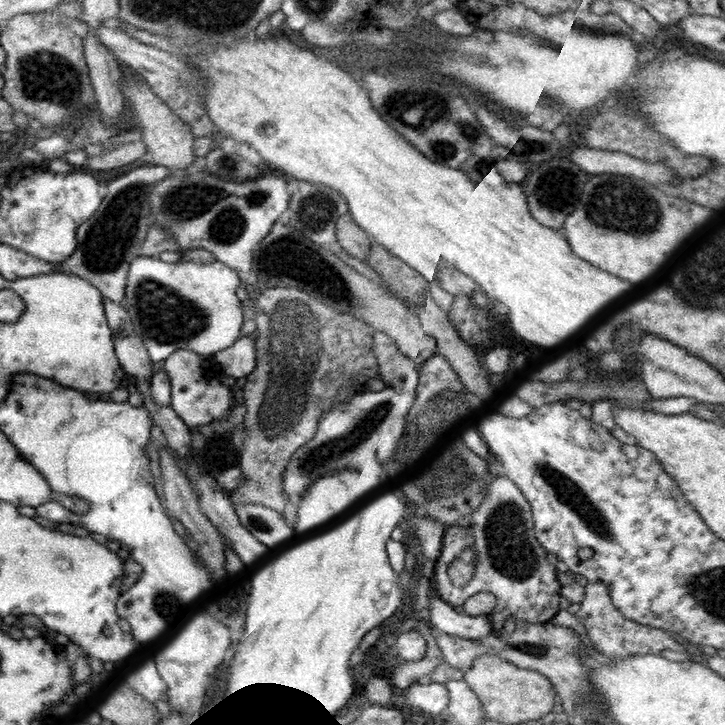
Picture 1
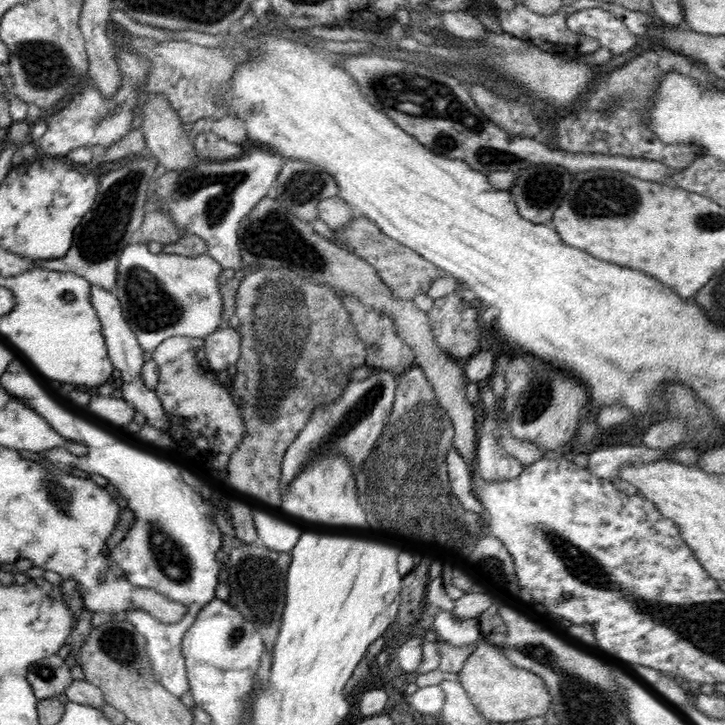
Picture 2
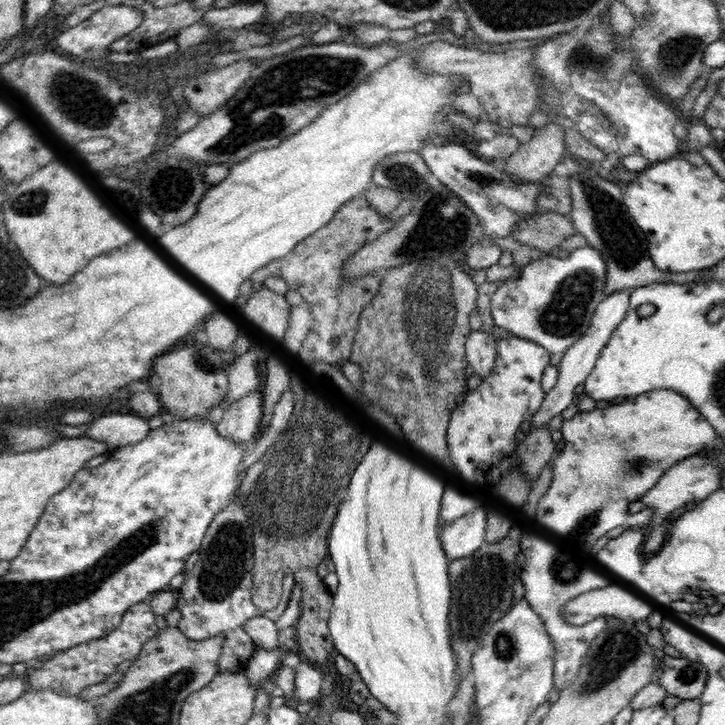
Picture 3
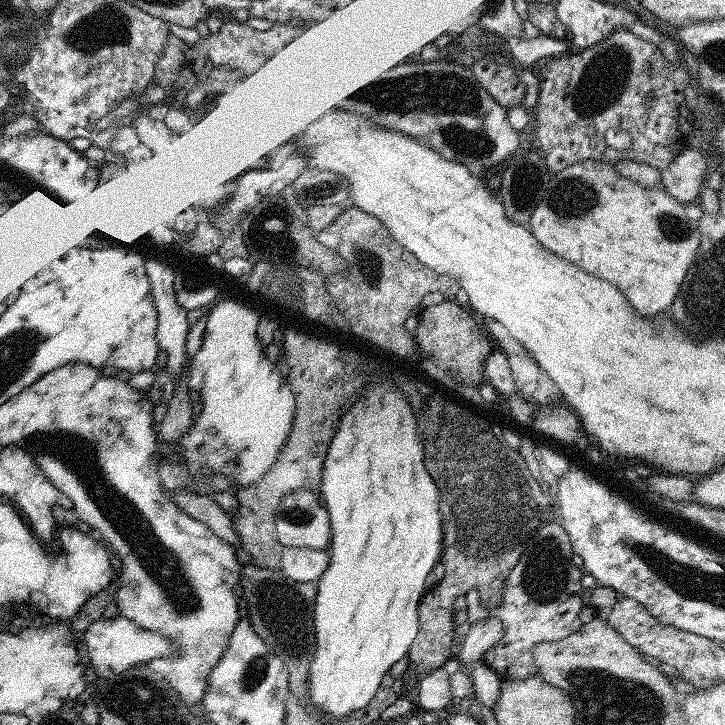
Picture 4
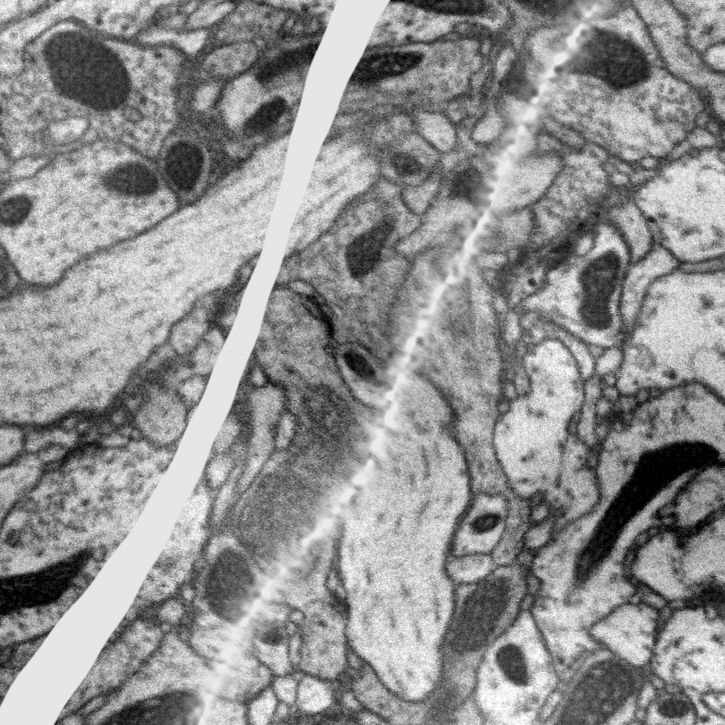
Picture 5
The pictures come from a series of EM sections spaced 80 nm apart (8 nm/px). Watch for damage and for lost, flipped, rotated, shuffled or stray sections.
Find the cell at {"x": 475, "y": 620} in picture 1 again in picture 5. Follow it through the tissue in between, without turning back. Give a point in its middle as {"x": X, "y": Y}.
{"x": 259, "y": 712}

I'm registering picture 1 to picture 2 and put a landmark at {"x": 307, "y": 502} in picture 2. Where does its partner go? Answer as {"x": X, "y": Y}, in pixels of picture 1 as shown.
{"x": 321, "y": 501}

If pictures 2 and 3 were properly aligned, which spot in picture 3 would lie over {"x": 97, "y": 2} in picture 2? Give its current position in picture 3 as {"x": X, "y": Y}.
{"x": 618, "y": 3}

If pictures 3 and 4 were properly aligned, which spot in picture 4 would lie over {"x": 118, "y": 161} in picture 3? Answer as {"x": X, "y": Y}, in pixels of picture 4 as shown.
{"x": 570, "y": 149}

